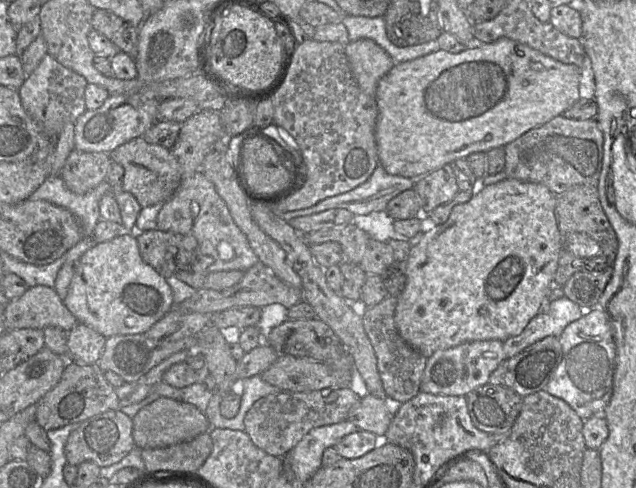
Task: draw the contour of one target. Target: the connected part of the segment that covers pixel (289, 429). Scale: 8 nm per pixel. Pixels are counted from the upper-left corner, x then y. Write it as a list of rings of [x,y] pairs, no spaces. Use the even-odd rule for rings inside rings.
[[[325,388],[310,392],[280,392],[269,394],[257,400],[247,412],[244,424],[245,432],[261,450],[275,457],[285,456],[313,428],[336,424],[347,420],[350,410],[361,397],[350,388]]]

